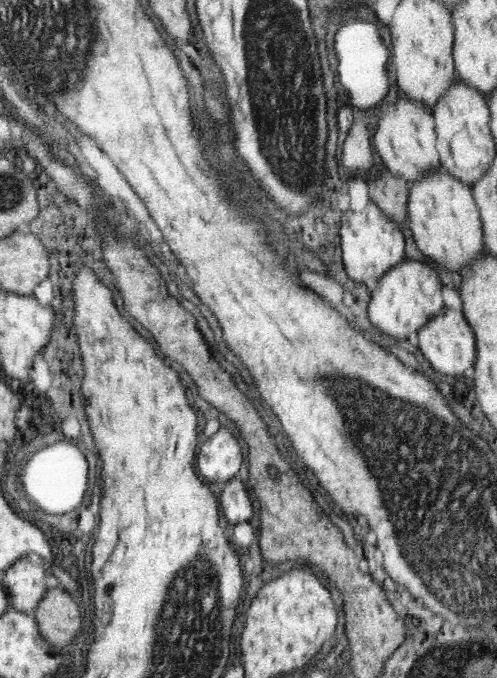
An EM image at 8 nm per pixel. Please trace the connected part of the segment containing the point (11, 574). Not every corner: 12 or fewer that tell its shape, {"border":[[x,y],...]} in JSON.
{"border":[[22,558],[1,573],[10,608],[48,593],[46,568]]}

